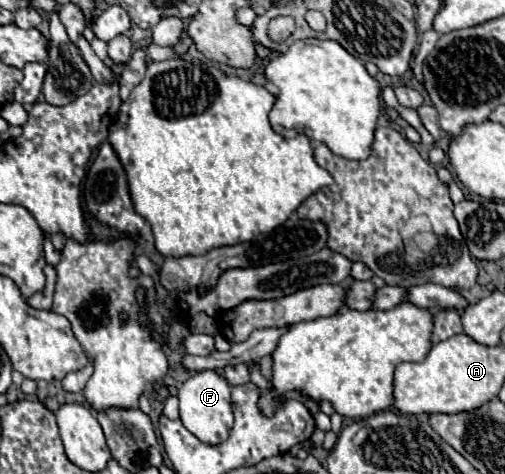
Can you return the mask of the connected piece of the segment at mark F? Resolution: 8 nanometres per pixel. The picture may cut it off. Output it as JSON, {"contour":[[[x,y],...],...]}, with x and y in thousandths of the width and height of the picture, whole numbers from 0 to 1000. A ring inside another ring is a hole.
{"contour":[[[398,783],[374,795],[354,821],[354,863],[362,897],[402,935],[434,939],[450,926],[461,901],[461,871],[457,871],[457,812],[442,791],[430,783]]]}

